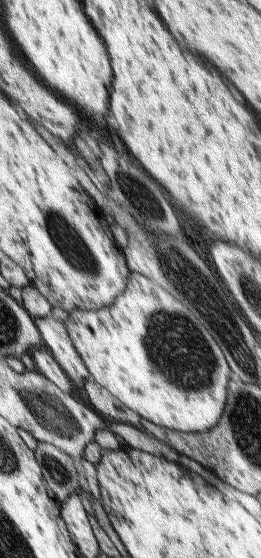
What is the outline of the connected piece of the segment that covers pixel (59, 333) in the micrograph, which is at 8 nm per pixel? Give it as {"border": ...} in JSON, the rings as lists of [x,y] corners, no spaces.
{"border":[[[52,315],[44,317],[44,319],[34,319],[34,325],[44,341],[44,349],[54,357],[54,361],[62,367],[62,371],[76,385],[78,395],[82,395],[82,385],[90,377],[90,373],[70,339],[66,325],[62,321],[54,319]]]}

